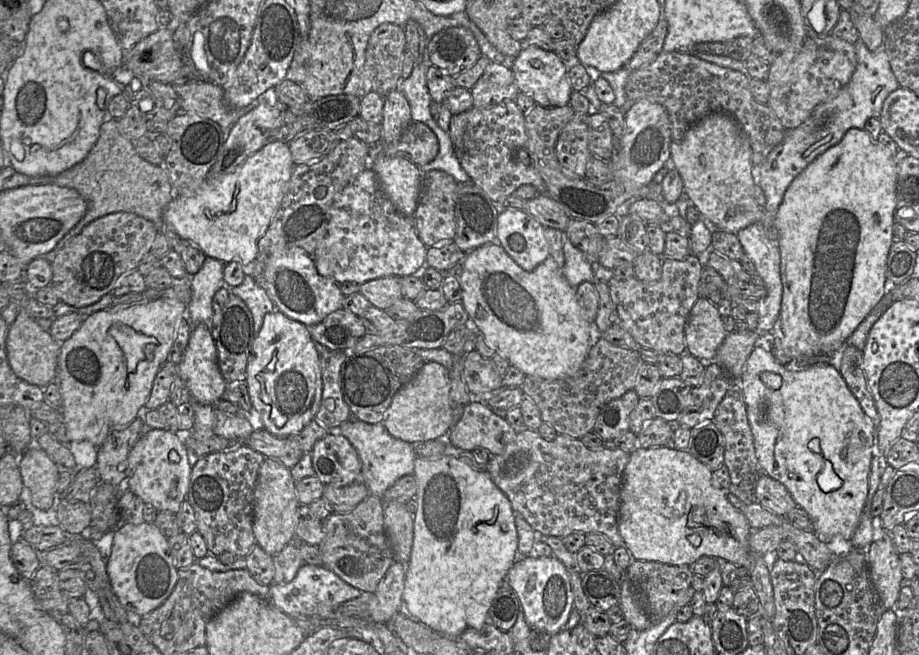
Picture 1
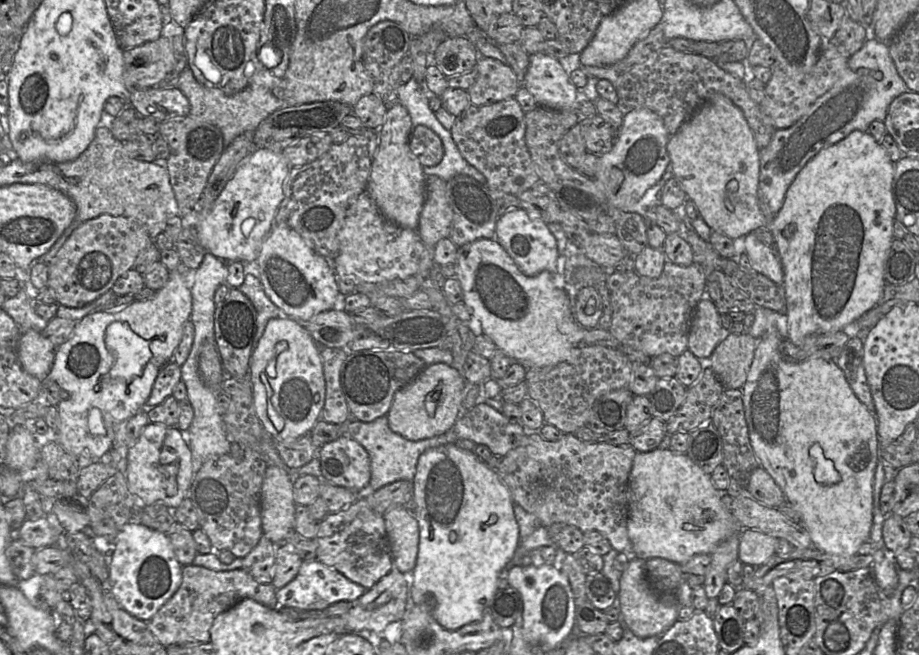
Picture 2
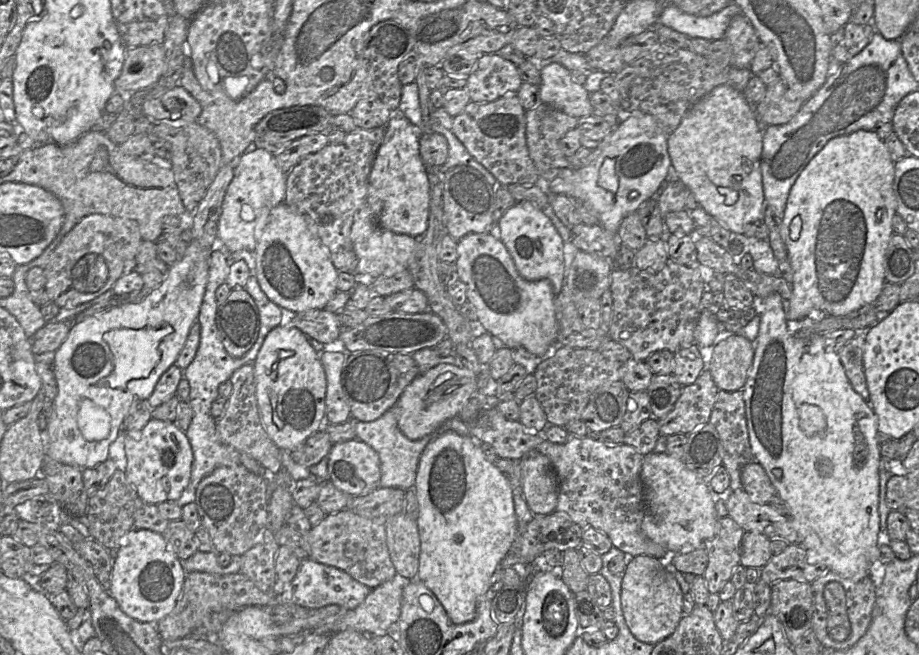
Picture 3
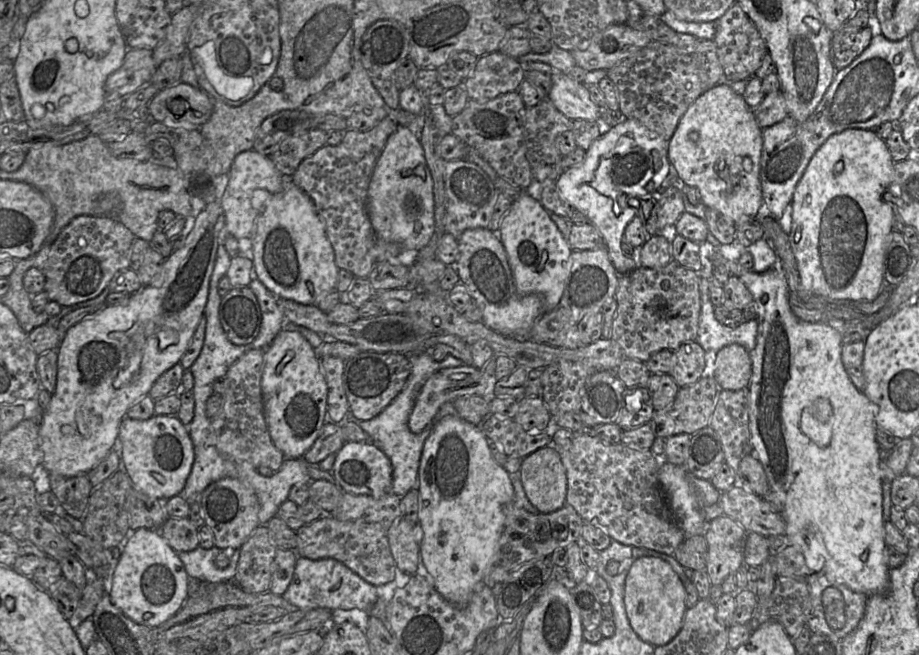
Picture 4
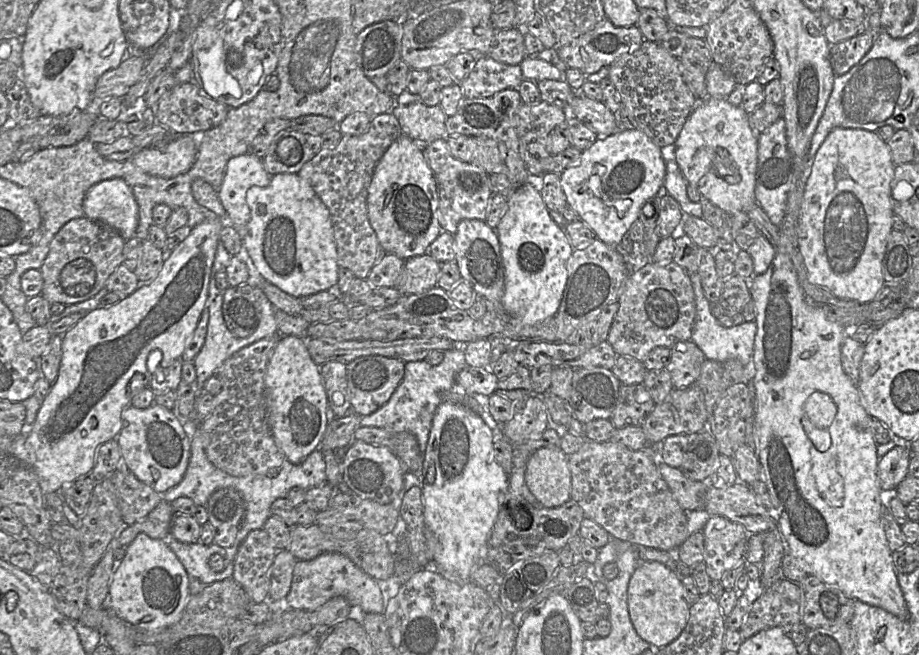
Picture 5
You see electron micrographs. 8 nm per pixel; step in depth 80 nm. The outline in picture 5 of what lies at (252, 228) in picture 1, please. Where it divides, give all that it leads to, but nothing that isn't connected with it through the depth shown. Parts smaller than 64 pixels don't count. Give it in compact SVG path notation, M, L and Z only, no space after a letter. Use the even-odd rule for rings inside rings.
M250 152L229 159L218 190L229 224L239 228L249 222L251 212L246 201L247 191L253 186L268 186L270 179L263 160Z

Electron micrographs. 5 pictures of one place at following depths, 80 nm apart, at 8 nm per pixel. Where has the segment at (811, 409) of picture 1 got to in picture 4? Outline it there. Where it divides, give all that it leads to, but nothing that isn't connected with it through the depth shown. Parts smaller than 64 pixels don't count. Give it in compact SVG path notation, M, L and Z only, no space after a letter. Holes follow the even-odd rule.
M780 266L773 267L764 273L750 271L740 277L748 288L756 303L758 332L755 348L750 352L752 373L748 386L749 390L749 429L751 433L752 453L761 462L765 471L770 490L776 494L783 506L782 517L786 525L786 538L789 543L799 548L814 572L823 572L833 582L844 584L853 591L866 595L885 594L889 590L889 571L886 564L885 530L882 518L882 470L880 469L880 448L876 441L876 409L874 404L859 391L849 378L842 362L841 332L824 322L810 323L797 318L788 301L788 284L786 276ZM817 398L826 398L830 401L833 413L832 436L829 445L825 448L817 446L800 428L800 418L804 409L808 409Z

